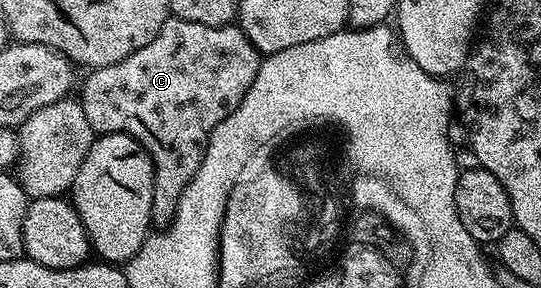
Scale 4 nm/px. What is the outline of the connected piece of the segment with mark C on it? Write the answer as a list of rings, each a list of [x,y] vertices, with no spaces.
[[[169,17],[168,21],[162,24],[162,28],[154,36],[154,40],[150,40],[150,44],[146,44],[146,48],[138,48],[138,52],[126,56],[126,60],[118,60],[118,64],[110,64],[106,68],[98,68],[89,73],[90,76],[85,80],[80,94],[78,90],[78,101],[82,104],[82,112],[86,112],[86,120],[90,120],[92,131],[97,135],[129,134],[134,140],[138,140],[140,147],[150,156],[152,171],[154,172],[151,210],[151,225],[153,227],[163,228],[171,222],[172,216],[178,208],[178,200],[182,196],[186,184],[190,184],[194,172],[198,172],[200,161],[204,155],[204,146],[208,142],[208,137],[212,135],[213,128],[218,124],[222,124],[222,120],[226,120],[226,116],[230,116],[230,112],[234,112],[234,108],[238,108],[242,96],[246,96],[250,84],[254,84],[254,76],[258,76],[258,68],[261,61],[262,55],[260,51],[254,48],[254,44],[250,44],[250,40],[245,36],[239,25],[207,26],[206,24],[194,24],[190,20]]]

